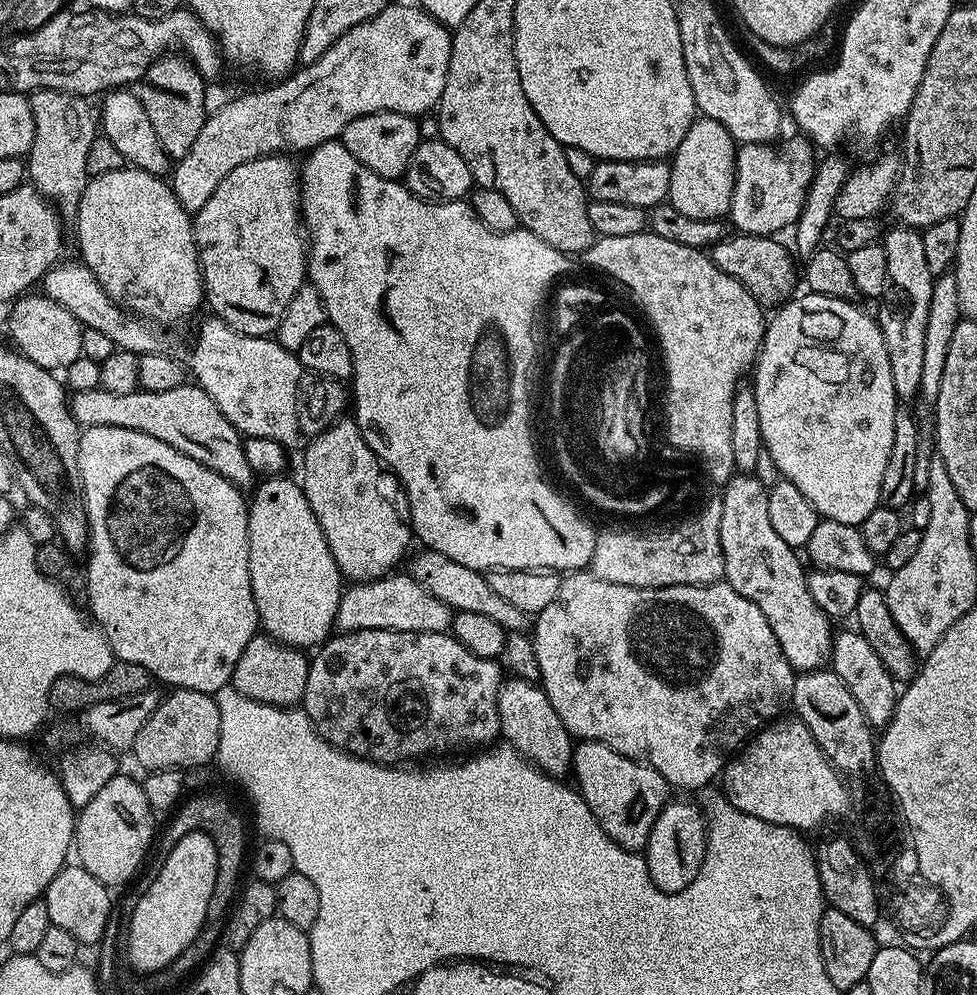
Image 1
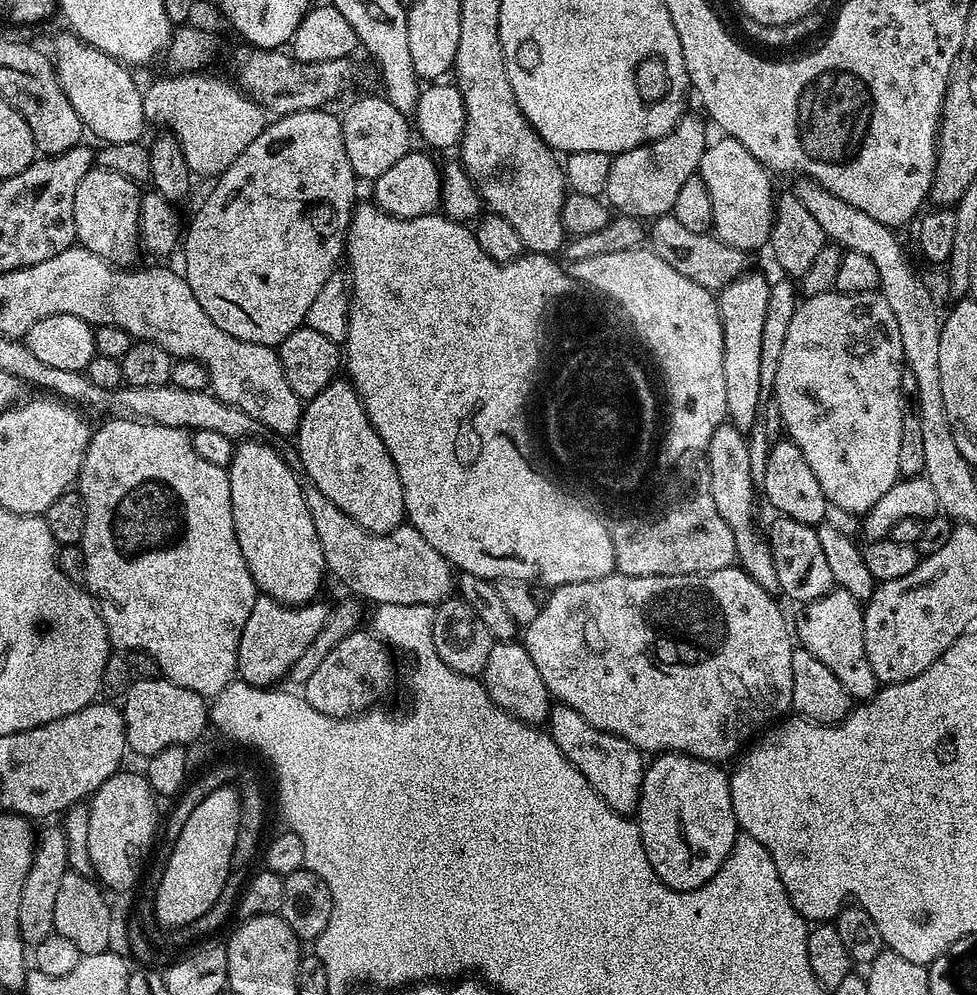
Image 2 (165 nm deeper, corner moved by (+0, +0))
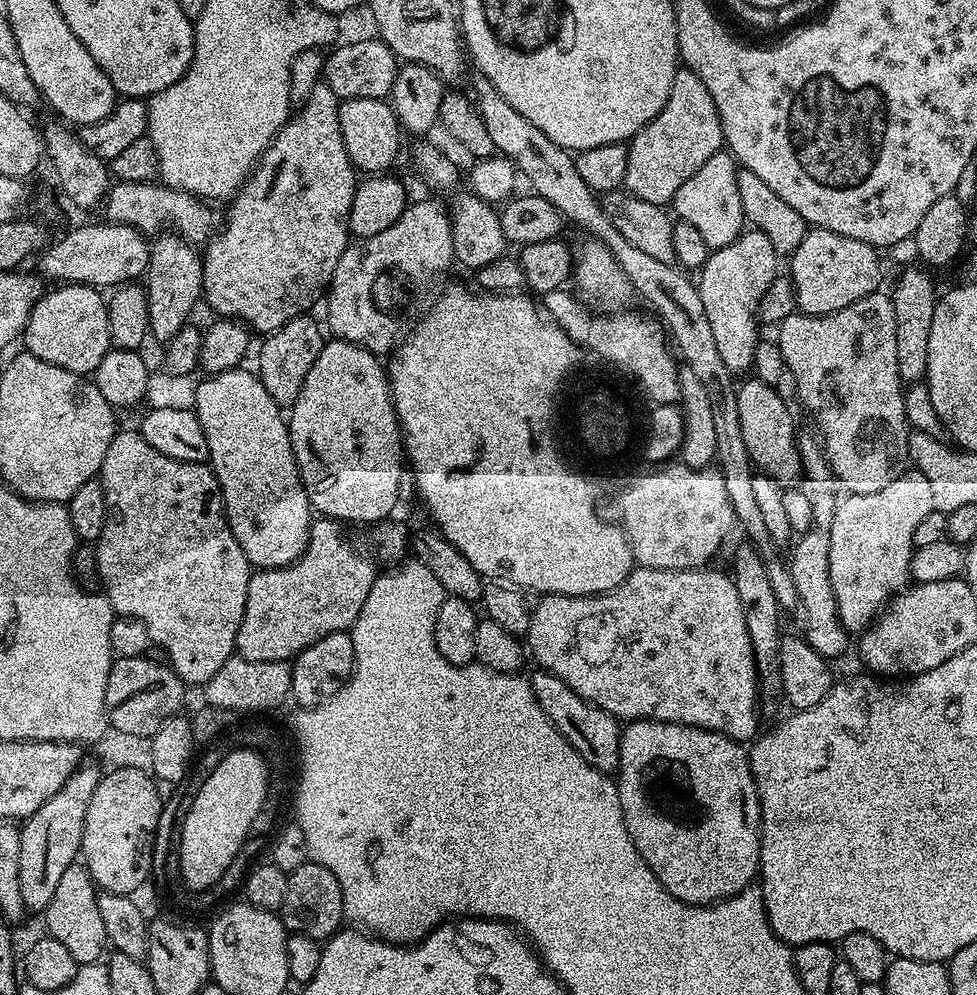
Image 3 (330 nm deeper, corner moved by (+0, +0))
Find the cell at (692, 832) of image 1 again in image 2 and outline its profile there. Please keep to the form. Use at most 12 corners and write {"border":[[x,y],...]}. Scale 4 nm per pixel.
{"border":[[684,752],[645,767],[640,841],[676,892],[736,841],[729,773]]}

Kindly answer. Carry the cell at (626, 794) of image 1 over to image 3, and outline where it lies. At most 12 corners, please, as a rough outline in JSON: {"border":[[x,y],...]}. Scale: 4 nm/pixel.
{"border":[[530,676],[548,721],[594,766],[620,766],[619,719],[562,678]]}

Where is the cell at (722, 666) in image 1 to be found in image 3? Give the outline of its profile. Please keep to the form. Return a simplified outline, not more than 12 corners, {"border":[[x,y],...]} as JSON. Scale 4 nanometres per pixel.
{"border":[[633,567],[526,648],[619,720],[758,728],[741,596]]}

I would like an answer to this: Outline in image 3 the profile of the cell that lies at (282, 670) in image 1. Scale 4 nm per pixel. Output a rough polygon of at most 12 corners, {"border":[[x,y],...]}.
{"border":[[313,519],[285,568],[252,572],[235,655],[288,662],[351,629],[378,569]]}

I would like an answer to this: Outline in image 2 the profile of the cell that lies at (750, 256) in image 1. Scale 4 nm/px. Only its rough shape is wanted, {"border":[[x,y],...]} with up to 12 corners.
{"border":[[670,214],[650,247],[678,274],[713,290],[743,276],[746,253],[694,234]]}

